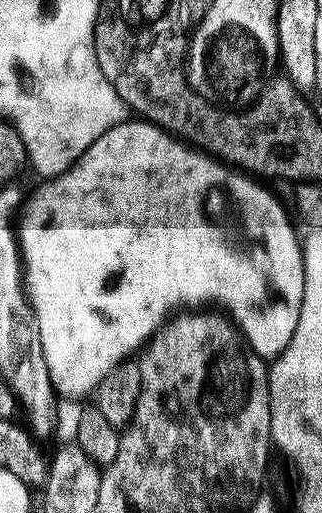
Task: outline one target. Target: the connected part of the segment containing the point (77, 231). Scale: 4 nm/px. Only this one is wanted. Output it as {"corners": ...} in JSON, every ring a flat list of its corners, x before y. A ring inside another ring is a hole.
{"corners":[[124,120,119,125,109,128,93,145,89,147,70,170,66,170,57,177,44,181,43,187,24,201,21,213,17,218,17,243,21,255,21,269,23,272,23,289,27,293,27,301,30,302,33,312,39,321,41,332,41,348,45,352,45,364,49,368,51,382,55,386,55,393,60,399,83,398,92,393,95,387,101,384,101,380,113,367,120,362,130,359,135,349,138,351,150,339,151,335,162,325,161,319,175,304,185,302,195,304,197,302,220,302,222,309,233,319,234,325,241,331,248,347,258,357,264,360,274,360,285,352,285,348,293,340,293,332,297,328,297,320,301,316,301,300,305,288,305,276,303,275,303,247,300,235,295,235,283,206,263,186,254,182,256,179,246,178,243,172,232,172,224,163,211,158,199,148,192,148,182,141,176,140,166,130,146,120,131,122],[222,186,228,186,235,190,235,198,239,206,247,215,239,222,240,238,231,242,227,230,219,222,214,222,207,214,199,214,199,198,207,193,219,190]]}

